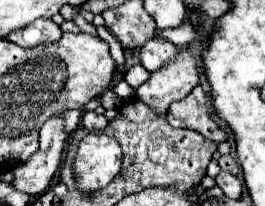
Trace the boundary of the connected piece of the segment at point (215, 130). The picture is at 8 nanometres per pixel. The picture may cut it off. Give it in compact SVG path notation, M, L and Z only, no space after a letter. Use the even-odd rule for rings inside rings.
M199 85L185 99L171 103L169 113L167 113L167 121L171 127L197 131L215 143L225 141L225 133L217 127L217 123L209 115L205 93Z

